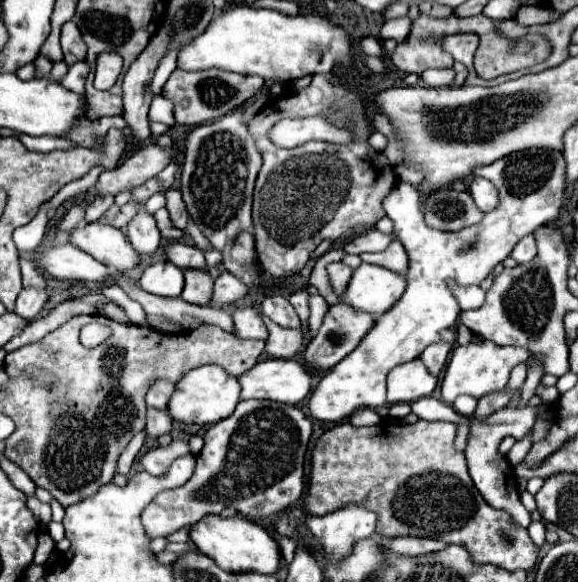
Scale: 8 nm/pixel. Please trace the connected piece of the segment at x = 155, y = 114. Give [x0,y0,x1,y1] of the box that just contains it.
[150,91,176,125]

